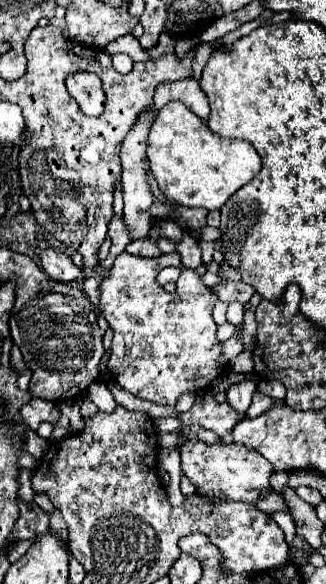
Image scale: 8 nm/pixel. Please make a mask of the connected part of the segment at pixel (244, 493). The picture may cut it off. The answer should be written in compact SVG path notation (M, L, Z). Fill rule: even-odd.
M189 437L187 443L181 447L181 471L197 487L195 493L209 499L211 503L247 501L255 505L257 499L273 491L269 483L269 477L275 473L273 465L269 465L269 461L261 457L261 453L243 445L233 445L233 443L207 445L197 437Z

